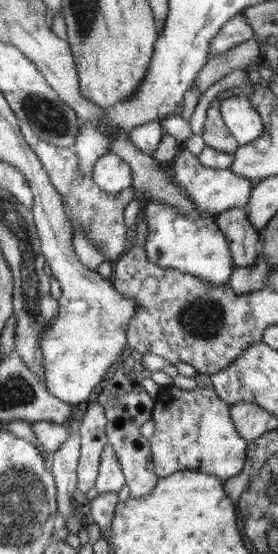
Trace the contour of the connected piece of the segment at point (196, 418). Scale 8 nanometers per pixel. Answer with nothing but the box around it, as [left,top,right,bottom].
[149,384,248,481]

